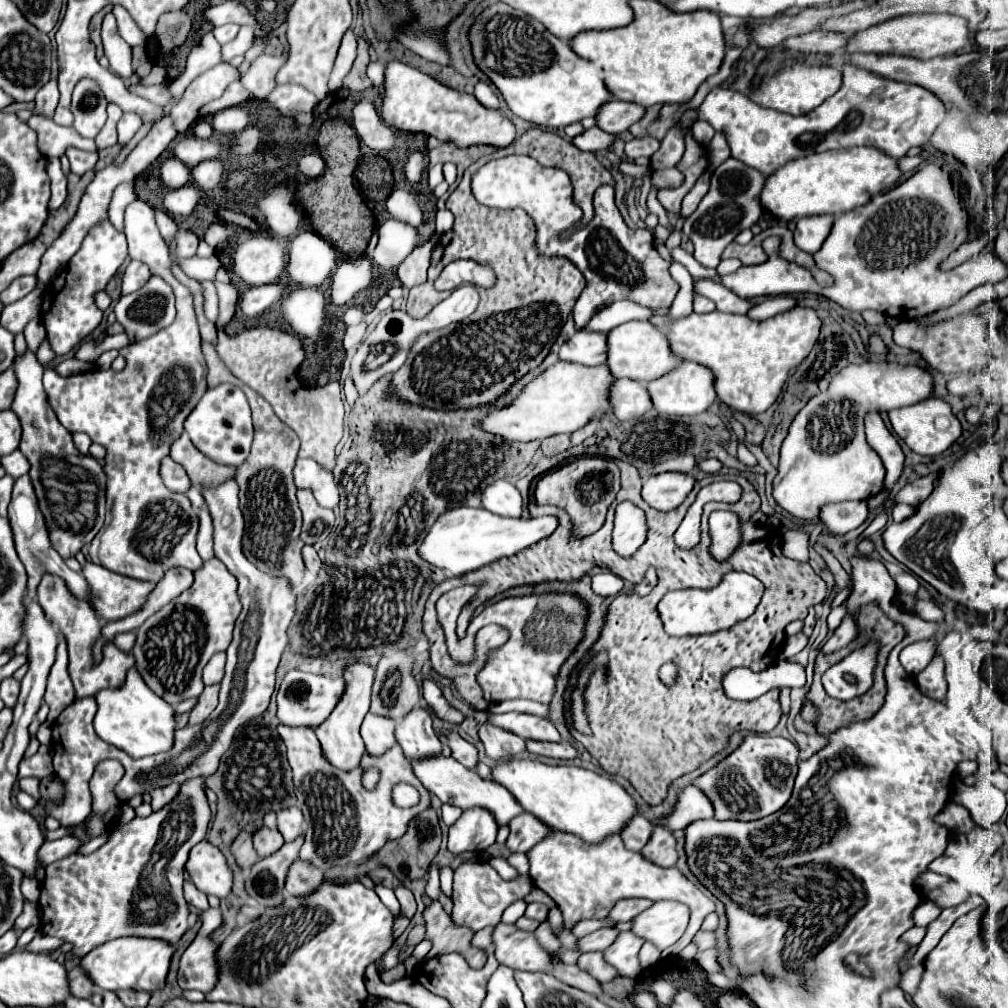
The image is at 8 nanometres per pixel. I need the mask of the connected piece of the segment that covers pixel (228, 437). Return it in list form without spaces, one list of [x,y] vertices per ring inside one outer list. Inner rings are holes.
[[[220,384],[218,388],[208,390],[192,414],[184,422],[192,444],[210,460],[224,466],[240,466],[252,446],[252,418],[246,394],[234,384]]]

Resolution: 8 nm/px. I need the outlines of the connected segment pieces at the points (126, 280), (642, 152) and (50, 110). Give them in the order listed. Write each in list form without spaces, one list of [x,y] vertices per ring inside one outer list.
[[[132,260],[122,276],[122,294],[128,294],[128,292],[142,288],[142,284],[146,284],[150,278],[152,278],[150,270],[142,262]]]
[[[646,136],[646,138],[634,138],[634,140],[626,142],[624,152],[626,152],[626,156],[636,160],[636,158],[650,158],[658,148],[660,148],[660,140]]]
[[[52,78],[48,80],[36,94],[36,110],[40,116],[46,116],[46,118],[52,118],[54,114],[54,108],[58,104],[58,82]]]

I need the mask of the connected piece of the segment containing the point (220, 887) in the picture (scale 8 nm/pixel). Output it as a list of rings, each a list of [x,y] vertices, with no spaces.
[[[202,840],[190,850],[186,870],[188,878],[204,894],[214,894],[218,898],[226,898],[232,894],[232,884],[234,884],[232,870],[224,854],[208,840]]]

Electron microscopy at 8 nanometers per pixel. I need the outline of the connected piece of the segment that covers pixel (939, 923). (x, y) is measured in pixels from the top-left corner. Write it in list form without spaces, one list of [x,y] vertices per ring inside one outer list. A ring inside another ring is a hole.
[[[974,894],[974,896],[970,896],[966,902],[954,906],[954,908],[942,910],[942,914],[928,926],[928,932],[926,932],[924,940],[916,946],[914,954],[908,958],[908,968],[914,968],[914,966],[922,964],[924,958],[926,958],[926,954],[940,942],[940,938],[952,928],[952,924],[954,924],[962,914],[968,914],[970,910],[974,910],[974,908],[980,906],[980,904],[982,904],[982,898]]]

